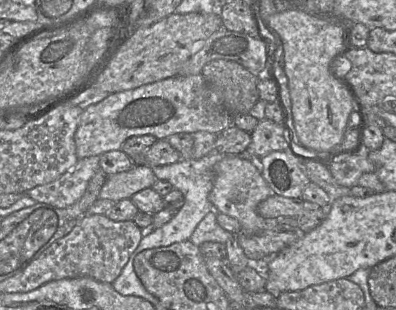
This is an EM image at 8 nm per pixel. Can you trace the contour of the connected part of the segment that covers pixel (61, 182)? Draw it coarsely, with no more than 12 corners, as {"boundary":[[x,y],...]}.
{"boundary":[[100,156],[79,159],[29,190],[38,203],[67,208],[84,195]]}

